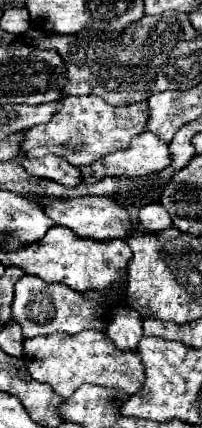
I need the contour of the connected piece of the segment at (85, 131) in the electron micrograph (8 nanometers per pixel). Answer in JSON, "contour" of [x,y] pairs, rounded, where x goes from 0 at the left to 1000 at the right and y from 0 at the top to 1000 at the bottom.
{"contour":[[[327,224],[297,243],[297,257],[238,290],[168,294],[129,308],[99,360],[79,374],[198,369],[228,360],[317,364],[366,388],[426,388],[475,369],[634,346],[644,327],[713,308],[733,280],[723,238],[644,243],[644,248],[545,248],[495,224]]]}

